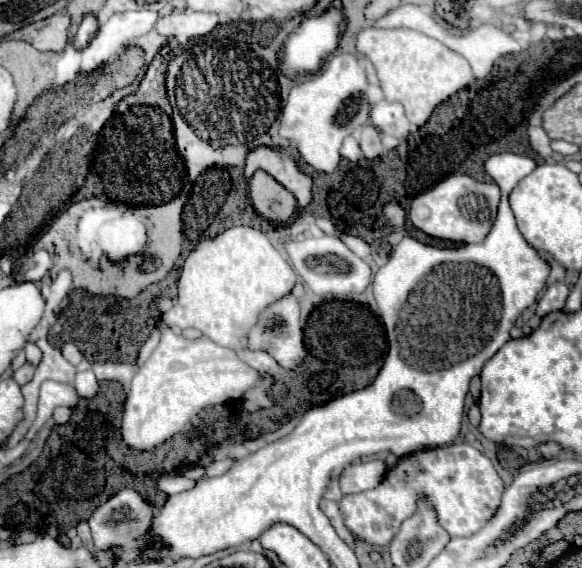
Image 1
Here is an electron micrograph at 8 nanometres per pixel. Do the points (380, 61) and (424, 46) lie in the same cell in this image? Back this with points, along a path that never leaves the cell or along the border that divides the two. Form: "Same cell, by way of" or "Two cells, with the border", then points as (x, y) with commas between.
Same cell, by way of (380, 56)

